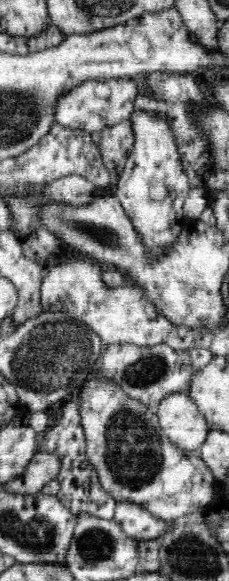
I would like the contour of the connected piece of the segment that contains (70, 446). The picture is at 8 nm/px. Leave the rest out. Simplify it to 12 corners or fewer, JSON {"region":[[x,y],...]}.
{"region":[[78,394],[43,433],[60,458],[57,497],[75,516],[113,519],[117,502],[86,456]]}

